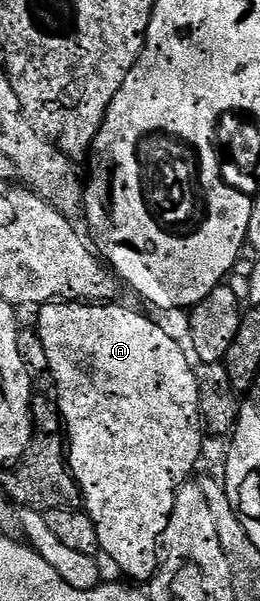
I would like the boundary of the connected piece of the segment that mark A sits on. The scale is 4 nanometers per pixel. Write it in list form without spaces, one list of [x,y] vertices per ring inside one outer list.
[[[56,300],[44,302],[38,307],[39,323],[37,329],[41,336],[41,344],[45,344],[45,356],[49,356],[49,374],[55,377],[55,390],[59,403],[59,413],[62,425],[65,427],[65,461],[71,468],[75,483],[79,485],[82,505],[93,520],[97,528],[97,540],[100,551],[111,557],[111,562],[124,574],[127,580],[134,580],[139,584],[150,583],[151,577],[159,569],[161,561],[161,539],[165,528],[171,519],[175,507],[175,493],[184,482],[192,477],[195,465],[199,462],[199,453],[203,450],[205,427],[199,416],[199,393],[197,392],[197,376],[192,359],[177,346],[172,337],[168,337],[159,328],[151,316],[138,314],[127,306],[120,304],[96,304],[78,300]]]

